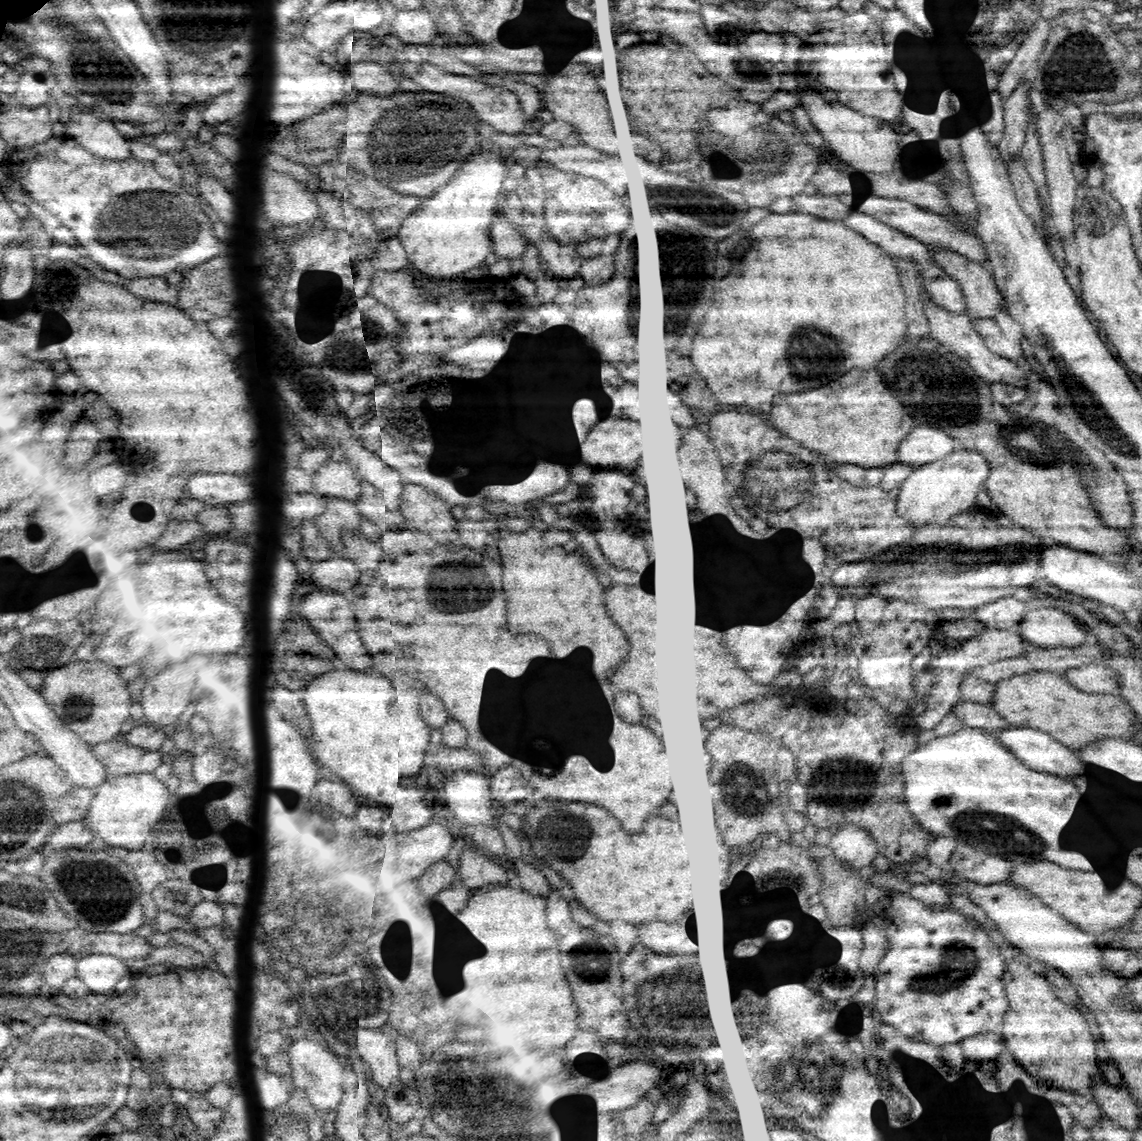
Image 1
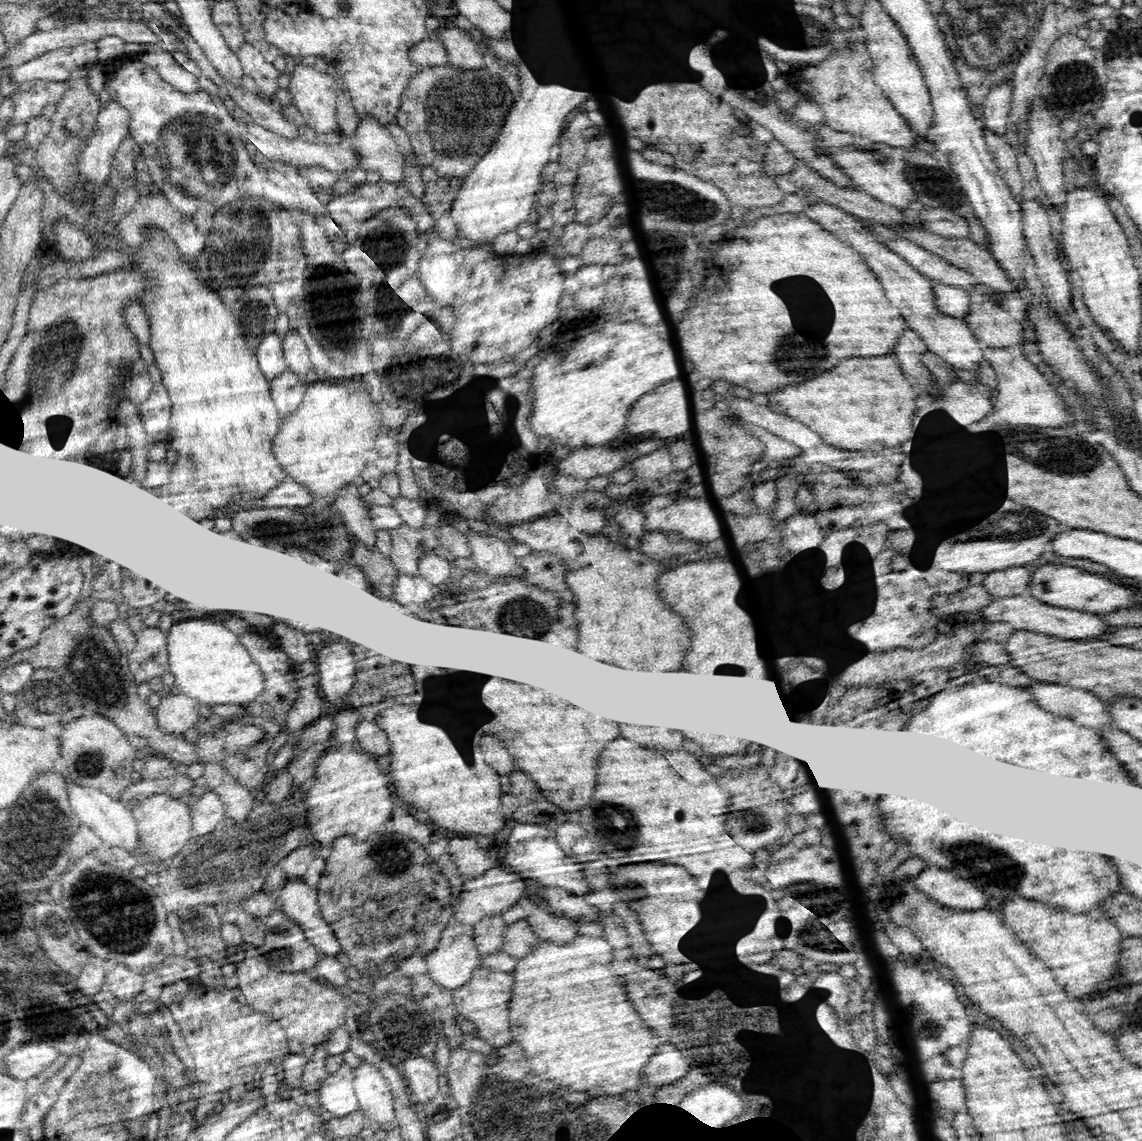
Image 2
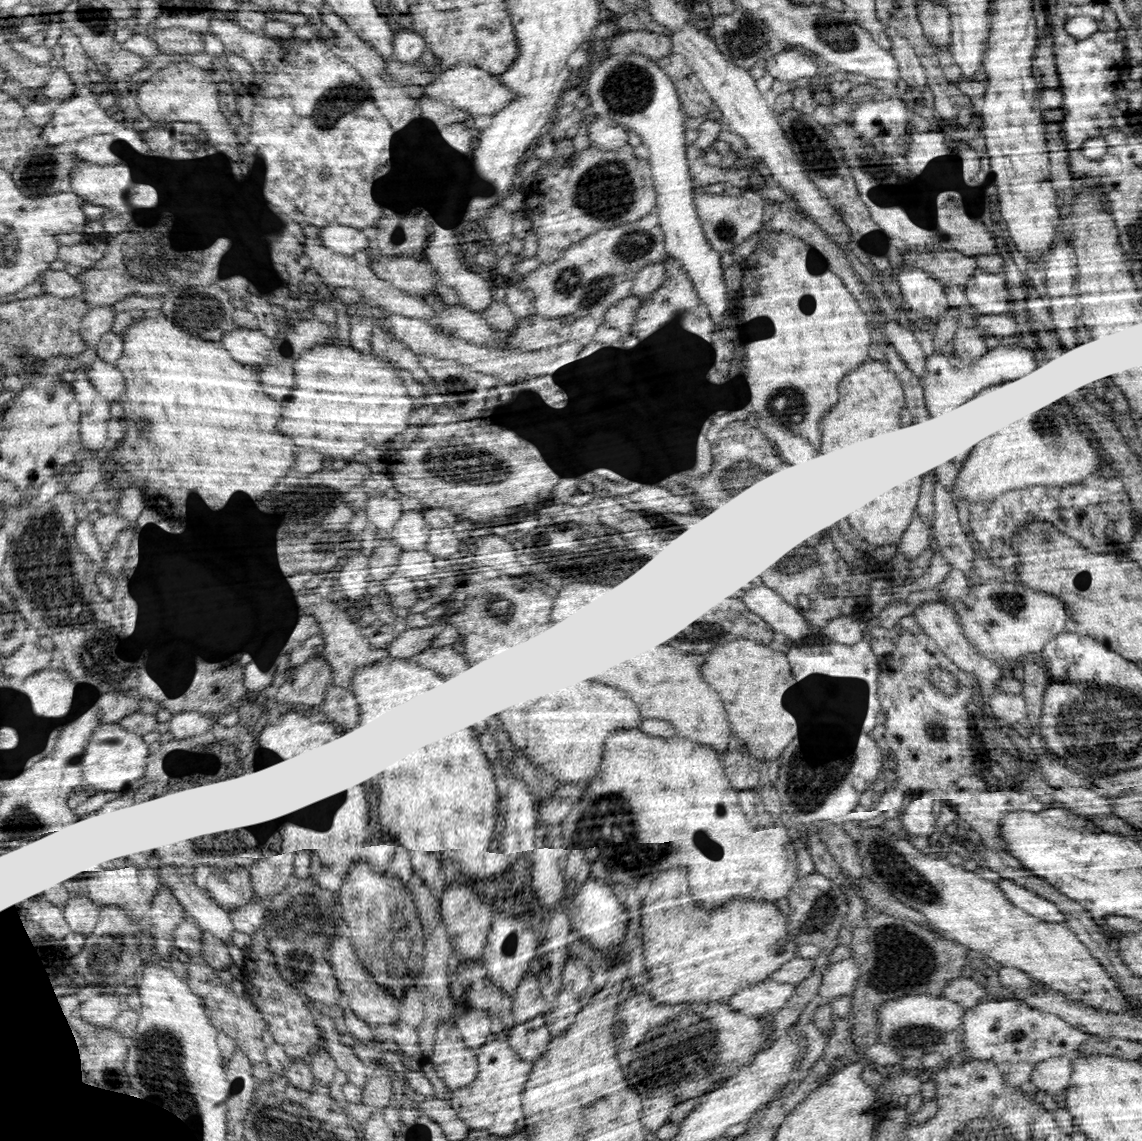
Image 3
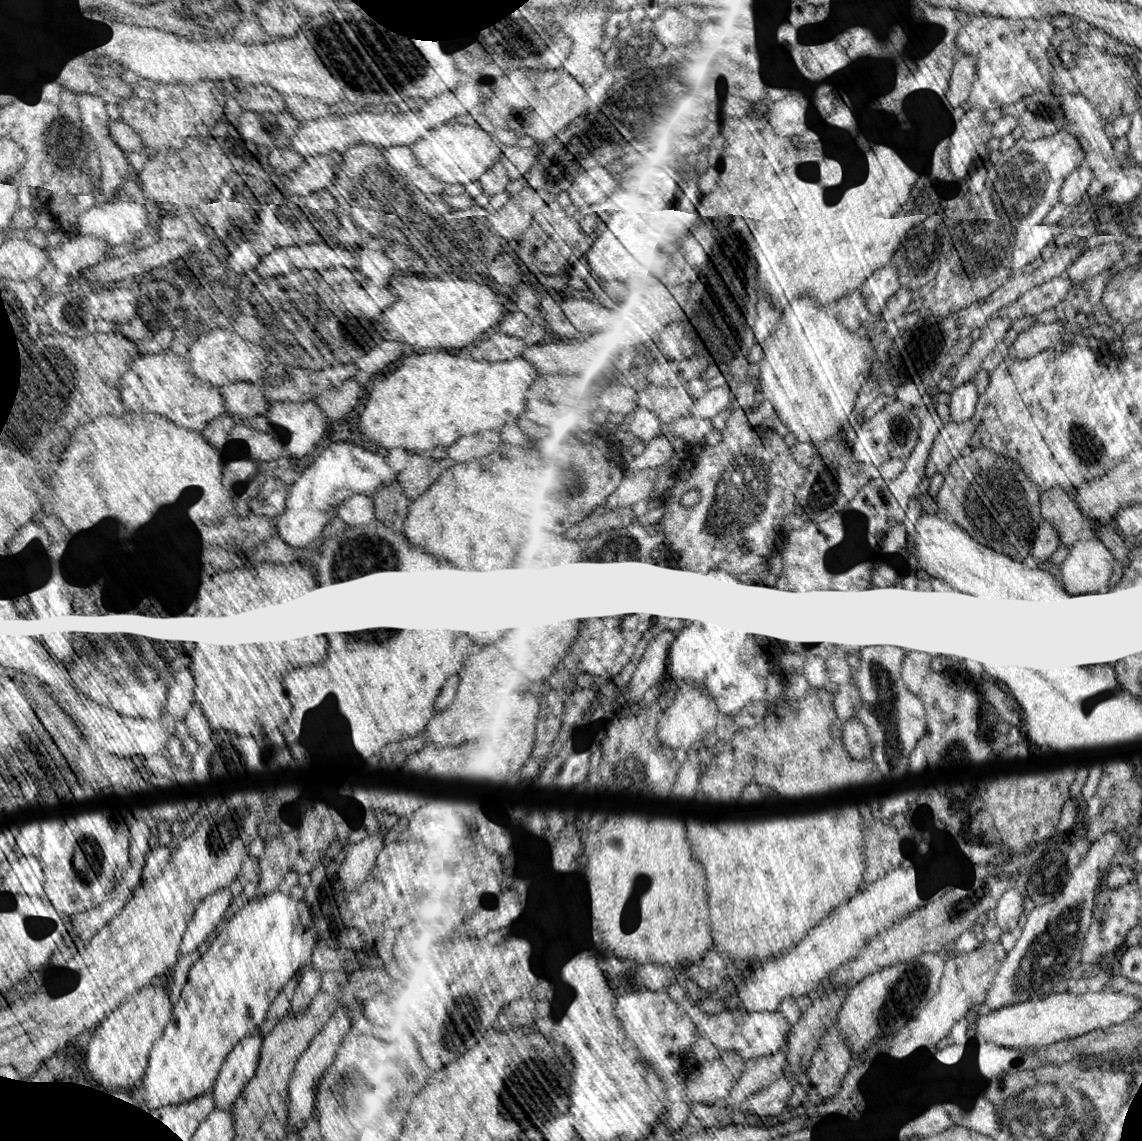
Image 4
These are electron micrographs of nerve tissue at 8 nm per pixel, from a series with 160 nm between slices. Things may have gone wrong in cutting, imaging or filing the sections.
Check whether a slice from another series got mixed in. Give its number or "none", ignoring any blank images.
none

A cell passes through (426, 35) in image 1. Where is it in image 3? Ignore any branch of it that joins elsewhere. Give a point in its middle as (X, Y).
(462, 86)

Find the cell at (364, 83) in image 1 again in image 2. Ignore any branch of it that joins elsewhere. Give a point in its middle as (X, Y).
(461, 47)

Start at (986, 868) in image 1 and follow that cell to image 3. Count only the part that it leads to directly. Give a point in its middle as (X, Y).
(1044, 910)

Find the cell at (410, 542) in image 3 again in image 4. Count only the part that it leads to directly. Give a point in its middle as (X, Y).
(693, 429)

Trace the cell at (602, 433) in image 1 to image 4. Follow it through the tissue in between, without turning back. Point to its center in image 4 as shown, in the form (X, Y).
(689, 716)

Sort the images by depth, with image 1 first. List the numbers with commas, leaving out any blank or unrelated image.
1, 2, 4, 3

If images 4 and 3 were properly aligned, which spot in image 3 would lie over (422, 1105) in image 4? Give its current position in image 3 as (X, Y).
(1085, 630)

